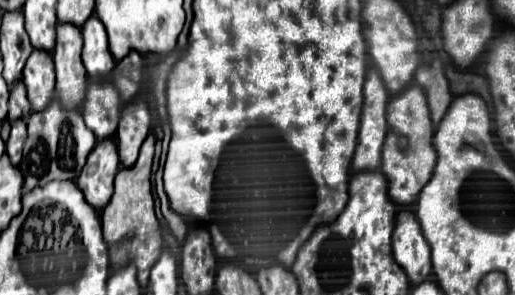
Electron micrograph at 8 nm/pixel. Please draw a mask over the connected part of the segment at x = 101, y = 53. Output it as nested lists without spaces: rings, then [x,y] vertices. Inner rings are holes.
[[[89,16],[89,20],[81,26],[83,32],[83,64],[91,78],[107,76],[113,66],[115,58],[109,52],[107,32],[103,22],[97,16]]]

